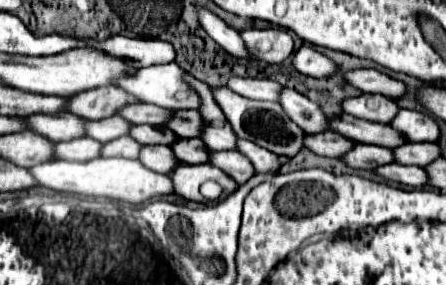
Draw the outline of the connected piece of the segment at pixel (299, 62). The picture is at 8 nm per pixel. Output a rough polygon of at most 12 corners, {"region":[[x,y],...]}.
{"region":[[302,46],[294,68],[312,78],[328,78],[338,66],[320,50]]}

